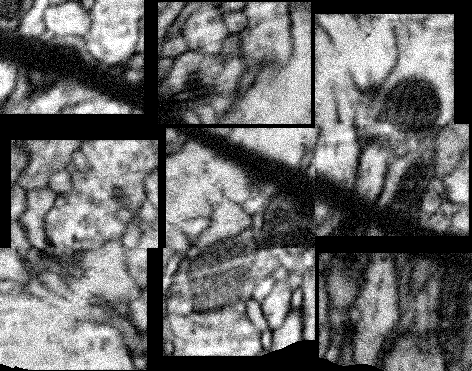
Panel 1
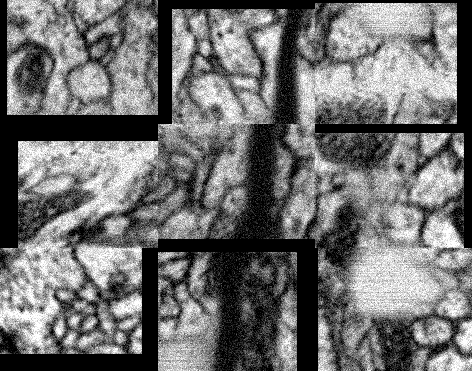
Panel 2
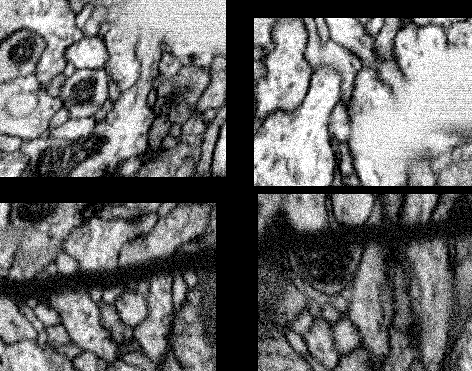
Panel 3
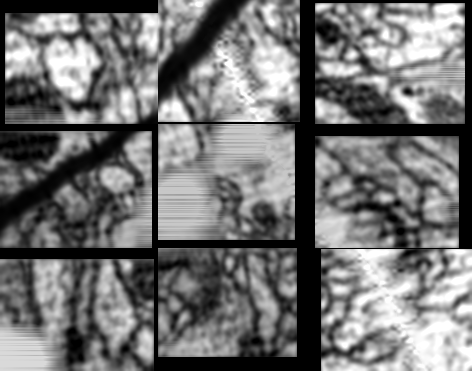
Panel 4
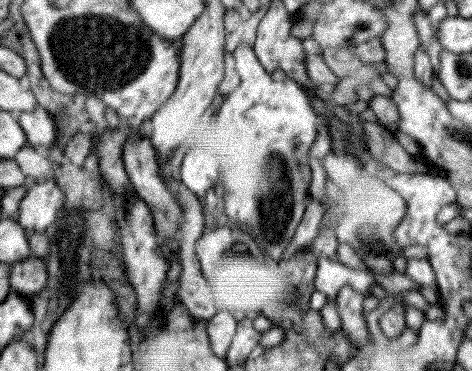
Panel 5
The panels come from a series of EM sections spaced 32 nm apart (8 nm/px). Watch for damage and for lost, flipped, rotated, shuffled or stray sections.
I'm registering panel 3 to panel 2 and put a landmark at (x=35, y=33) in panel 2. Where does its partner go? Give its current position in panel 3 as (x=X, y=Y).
(x=29, y=18)

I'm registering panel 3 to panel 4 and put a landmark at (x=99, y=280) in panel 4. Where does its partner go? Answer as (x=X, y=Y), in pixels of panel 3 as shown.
(x=383, y=254)

